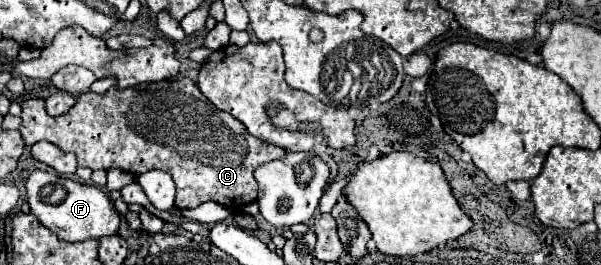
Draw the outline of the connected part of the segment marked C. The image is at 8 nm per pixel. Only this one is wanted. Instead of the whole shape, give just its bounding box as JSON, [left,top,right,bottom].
[22,78,284,208]

